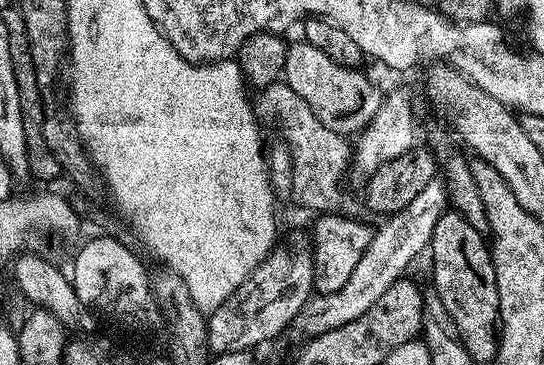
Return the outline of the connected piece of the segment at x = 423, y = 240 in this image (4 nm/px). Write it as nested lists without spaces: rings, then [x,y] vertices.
[[[436,177],[397,213],[386,216],[383,223],[372,234],[370,245],[363,250],[361,261],[357,263],[353,273],[342,289],[328,295],[316,294],[299,310],[293,324],[294,330],[299,330],[303,337],[314,337],[321,333],[329,333],[329,329],[340,328],[351,324],[361,317],[393,285],[406,273],[407,267],[419,254],[426,252],[431,246],[433,229],[437,221],[448,210],[447,184],[442,178]]]

